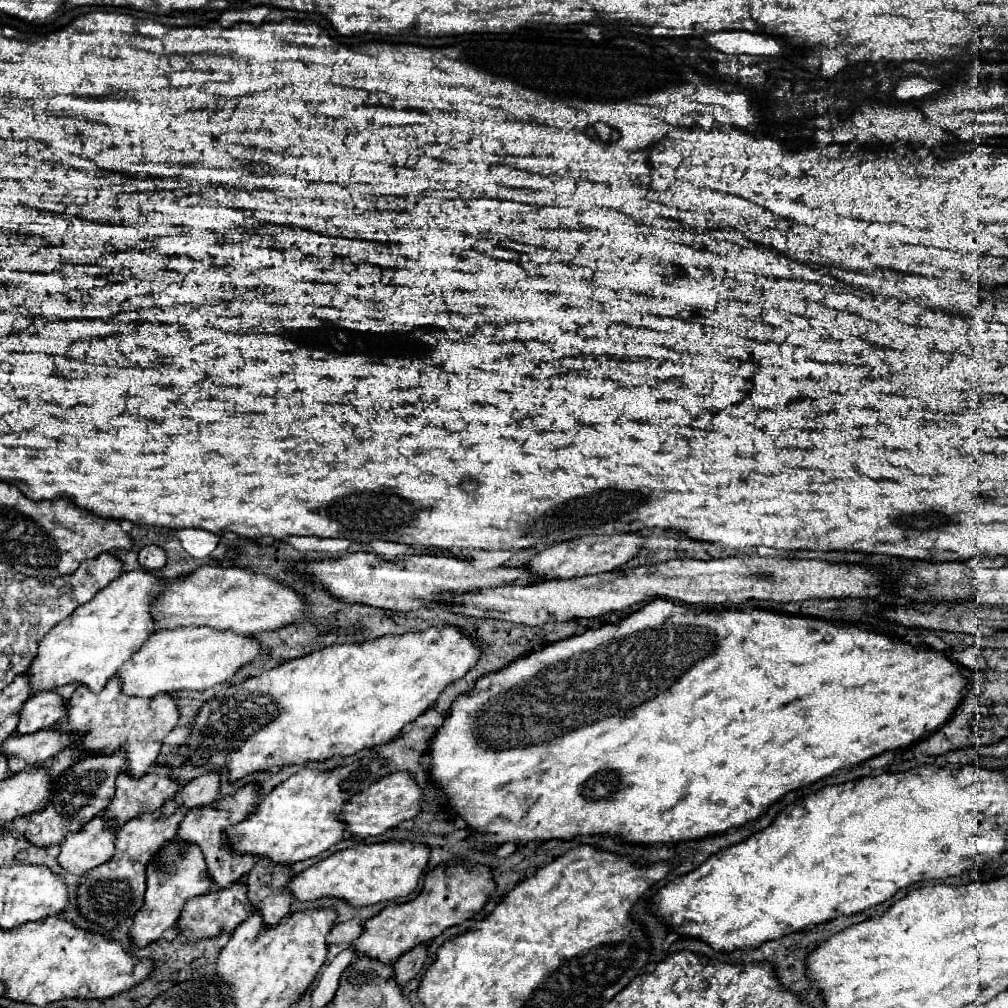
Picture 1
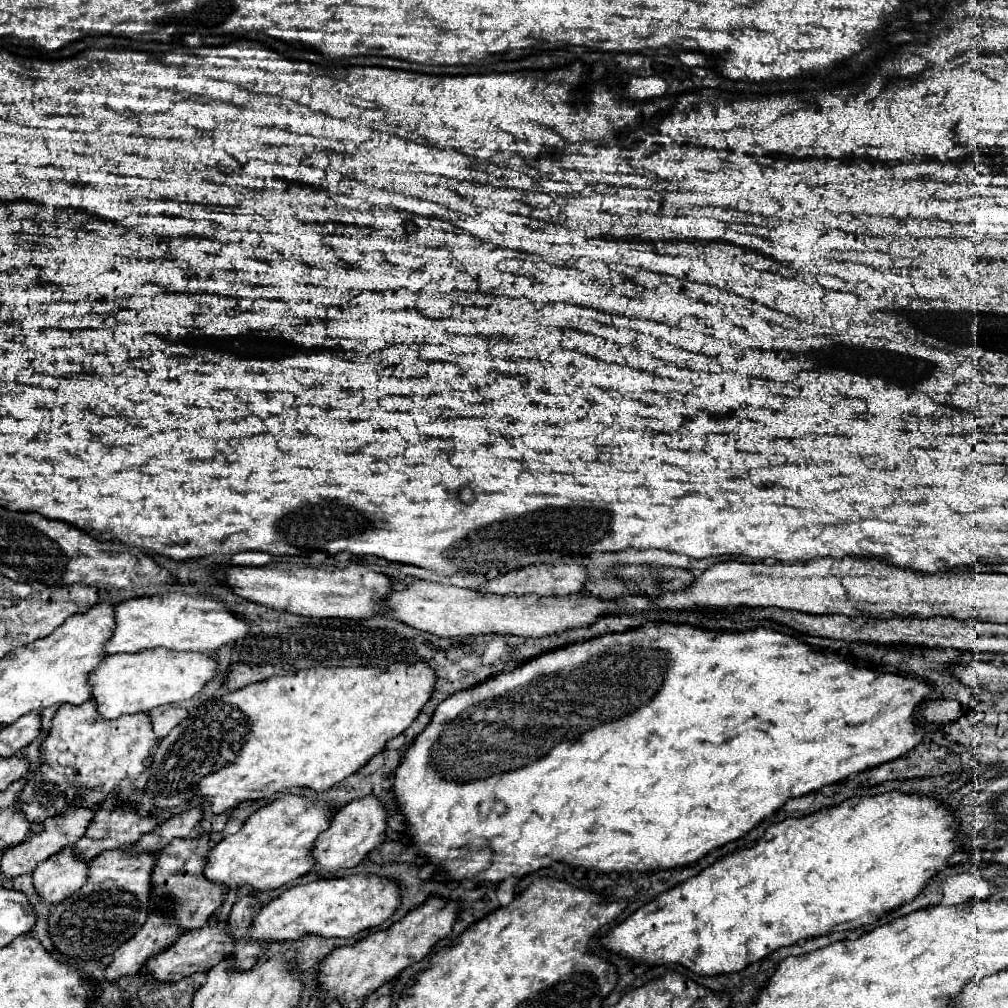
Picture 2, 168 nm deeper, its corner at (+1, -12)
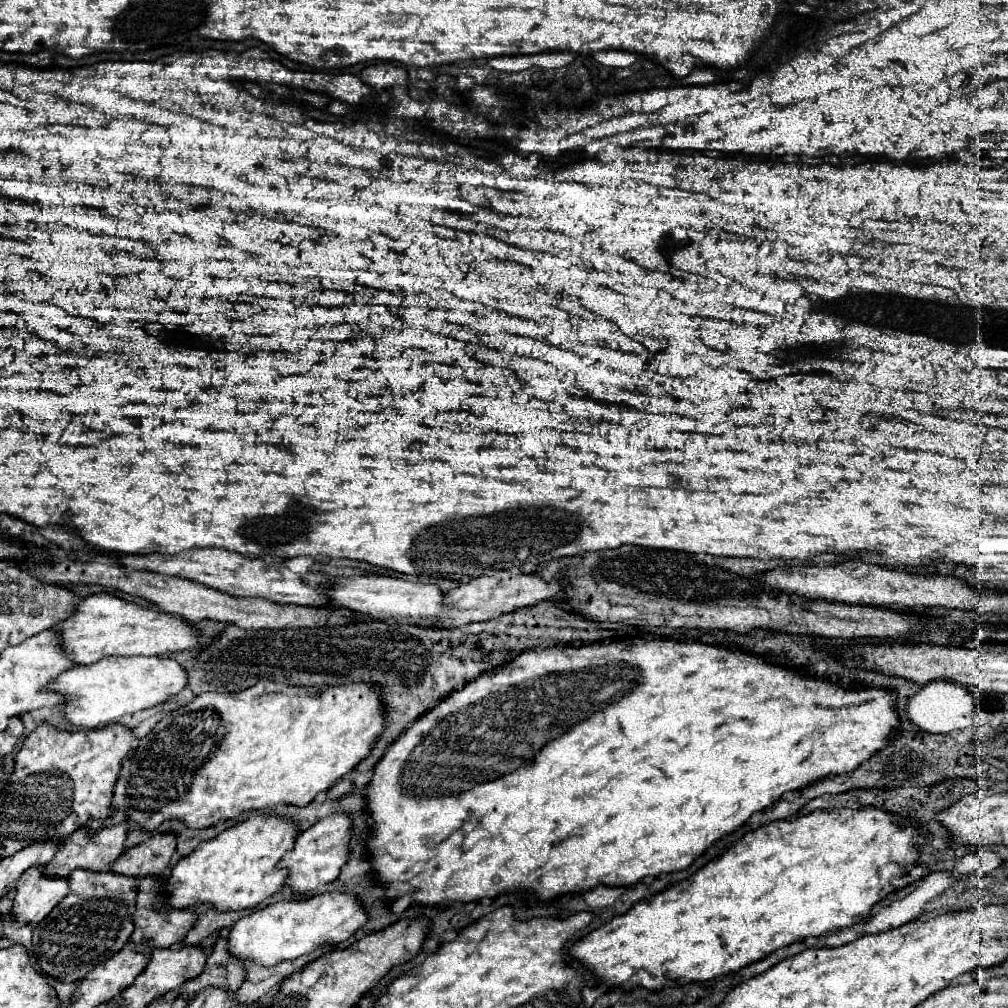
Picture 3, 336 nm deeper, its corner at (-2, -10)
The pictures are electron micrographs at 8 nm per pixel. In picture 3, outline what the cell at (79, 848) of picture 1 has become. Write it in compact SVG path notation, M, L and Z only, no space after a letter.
M46 865L30 867L16 883L12 915L18 923L40 923L66 895L68 879L50 877L44 873Z

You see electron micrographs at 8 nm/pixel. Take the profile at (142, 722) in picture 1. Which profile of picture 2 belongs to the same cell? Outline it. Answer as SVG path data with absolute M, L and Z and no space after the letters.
M93 699L83 705L61 705L53 717L49 735L41 743L41 767L29 781L33 785L23 787L13 809L25 813L31 823L43 823L47 817L63 813L69 787L75 789L77 805L87 809L95 809L107 797L127 795L133 789L133 781L145 771L143 763L155 745L151 719L145 713L105 721L97 715Z

